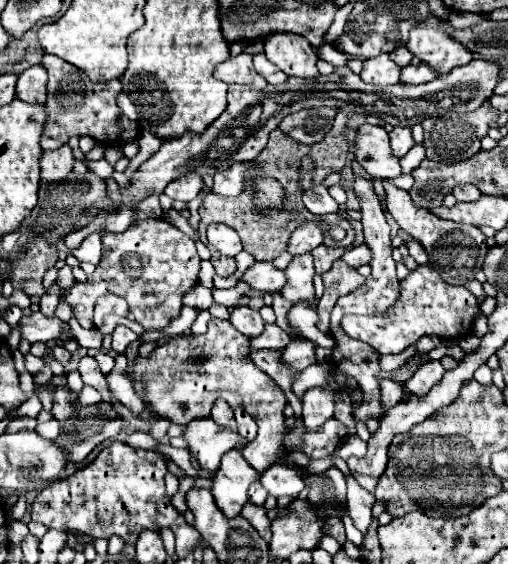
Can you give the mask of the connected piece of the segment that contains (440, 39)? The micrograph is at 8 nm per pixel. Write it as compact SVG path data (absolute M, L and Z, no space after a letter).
M430 18L428 24L410 32L410 40L406 48L416 58L420 58L420 62L428 64L436 72L436 76L448 74L454 66L462 66L472 60L472 54L466 52L462 44L454 44L450 36L438 32L436 18Z

